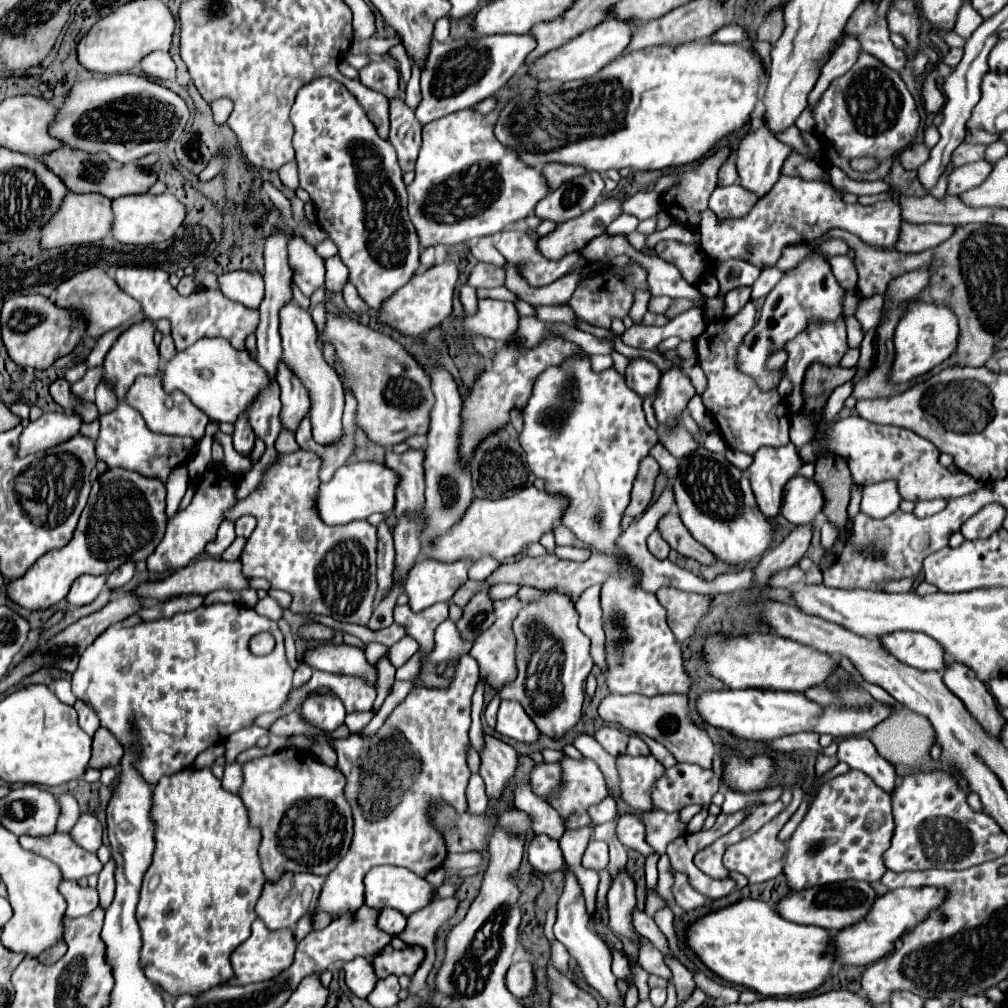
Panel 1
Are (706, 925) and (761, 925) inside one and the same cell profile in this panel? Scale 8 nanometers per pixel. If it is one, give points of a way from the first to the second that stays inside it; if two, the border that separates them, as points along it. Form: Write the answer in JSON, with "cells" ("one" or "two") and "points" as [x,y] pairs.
{"cells":"one","points":[[734,926]]}

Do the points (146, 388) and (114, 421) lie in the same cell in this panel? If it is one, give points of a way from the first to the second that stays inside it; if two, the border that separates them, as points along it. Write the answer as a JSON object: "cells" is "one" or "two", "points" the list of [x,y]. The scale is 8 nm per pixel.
{"cells":"two","points":[[125,401],[142,414],[147,426],[153,432],[173,436],[188,436],[198,441]]}

